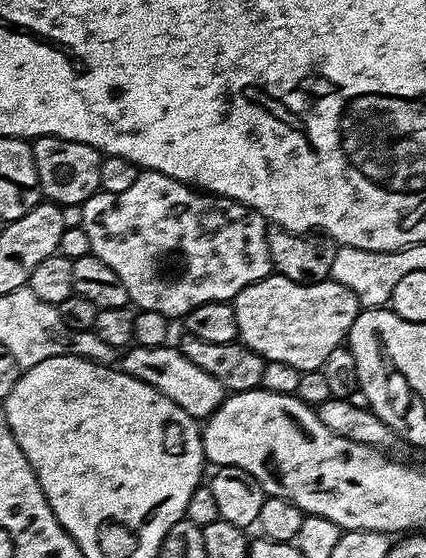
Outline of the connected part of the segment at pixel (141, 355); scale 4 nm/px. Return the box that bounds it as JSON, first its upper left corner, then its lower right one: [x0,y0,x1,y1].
[121,345,225,420]

